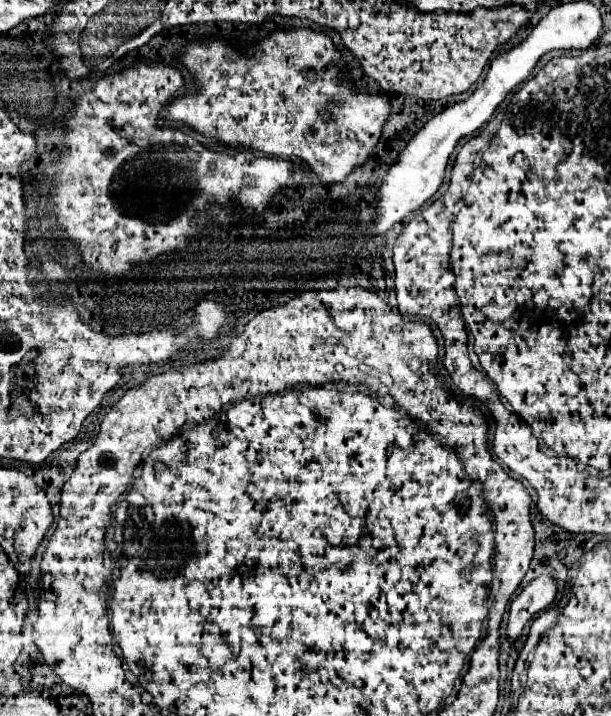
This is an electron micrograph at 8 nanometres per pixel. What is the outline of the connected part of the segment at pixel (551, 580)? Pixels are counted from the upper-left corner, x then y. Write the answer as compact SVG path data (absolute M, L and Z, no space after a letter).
M539 575L533 579L513 601L509 609L507 635L509 639L517 639L523 627L537 611L545 611L557 595L557 579L553 575Z

